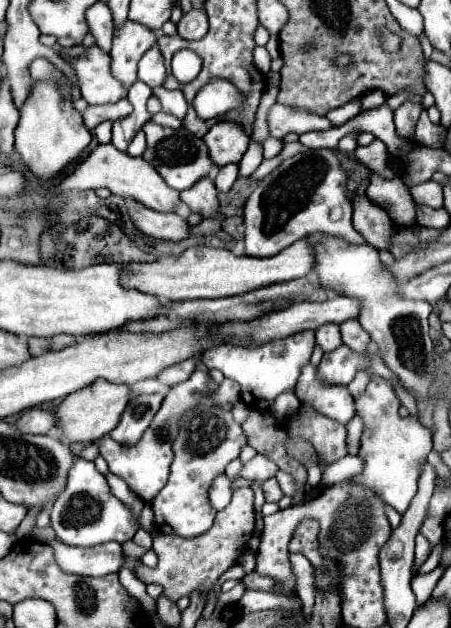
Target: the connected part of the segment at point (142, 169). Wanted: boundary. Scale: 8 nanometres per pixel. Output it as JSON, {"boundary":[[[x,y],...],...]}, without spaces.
{"boundary":[[[99,144],[85,160],[75,166],[71,174],[67,174],[59,184],[57,190],[97,190],[107,188],[111,194],[121,198],[133,198],[135,202],[159,210],[159,212],[173,212],[175,204],[179,202],[179,192],[165,186],[165,180],[157,174],[157,170],[143,158],[143,156],[129,156],[119,152],[113,144]]]}

